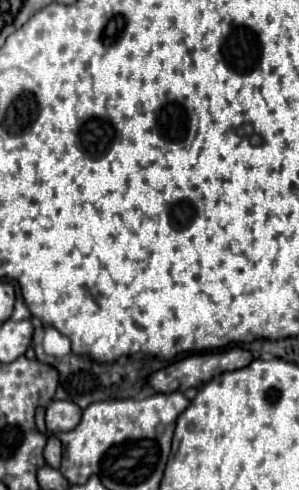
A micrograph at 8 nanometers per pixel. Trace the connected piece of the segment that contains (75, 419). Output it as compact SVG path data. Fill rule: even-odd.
M50 401L46 407L46 429L50 433L70 431L80 423L82 409L72 401Z

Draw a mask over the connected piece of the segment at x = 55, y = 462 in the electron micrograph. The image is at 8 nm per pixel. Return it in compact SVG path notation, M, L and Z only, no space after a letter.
M50 435L48 437L48 443L44 447L44 459L50 467L58 469L60 467L60 459L62 459L62 445L60 445L60 439L56 435Z

